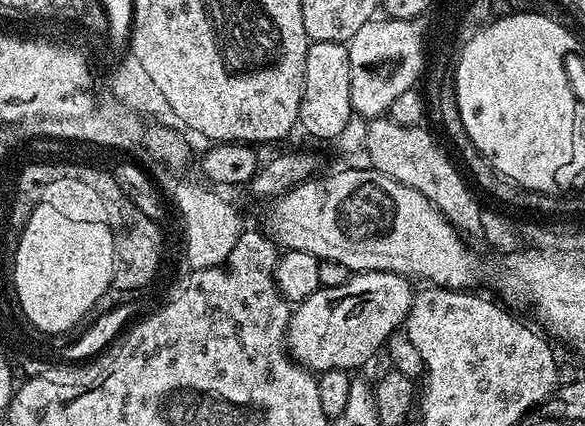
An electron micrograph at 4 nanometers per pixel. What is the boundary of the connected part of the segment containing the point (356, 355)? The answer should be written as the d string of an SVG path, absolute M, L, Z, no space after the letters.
M364 270L362 272L352 273L348 278L351 278L348 282L339 280L336 281L333 286L322 287L317 292L313 292L313 296L309 296L305 301L298 303L298 305L292 309L291 319L287 325L287 348L291 357L294 358L299 365L307 367L307 369L312 372L322 372L325 370L358 371L355 370L358 366L365 365L378 350L382 351L384 347L386 347L387 339L406 323L407 317L409 316L409 308L413 304L416 291L414 289L411 290L412 283L404 278L402 274L394 274L393 272L385 272L384 270Z

